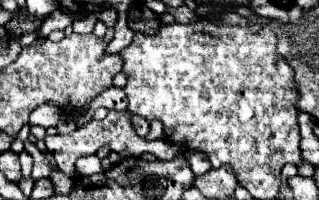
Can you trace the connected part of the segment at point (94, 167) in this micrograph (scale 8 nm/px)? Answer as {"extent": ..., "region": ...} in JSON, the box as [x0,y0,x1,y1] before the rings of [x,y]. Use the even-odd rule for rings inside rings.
{"extent":[75,155,101,175],"region":[[[95,155],[81,157],[81,159],[77,159],[75,169],[77,169],[79,175],[93,175],[93,173],[99,173],[99,171],[101,171],[101,159],[95,157]]]}

